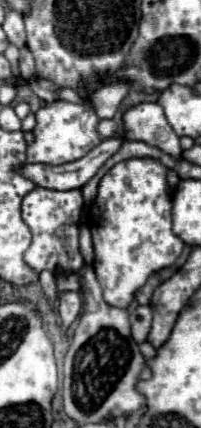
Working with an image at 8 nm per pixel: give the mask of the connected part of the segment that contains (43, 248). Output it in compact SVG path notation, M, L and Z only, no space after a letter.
M30 191L22 199L22 219L32 231L32 245L28 247L24 261L36 273L48 269L56 277L58 295L64 291L80 291L80 271L84 267L84 259L78 249L80 235L80 213L84 207L82 191Z

